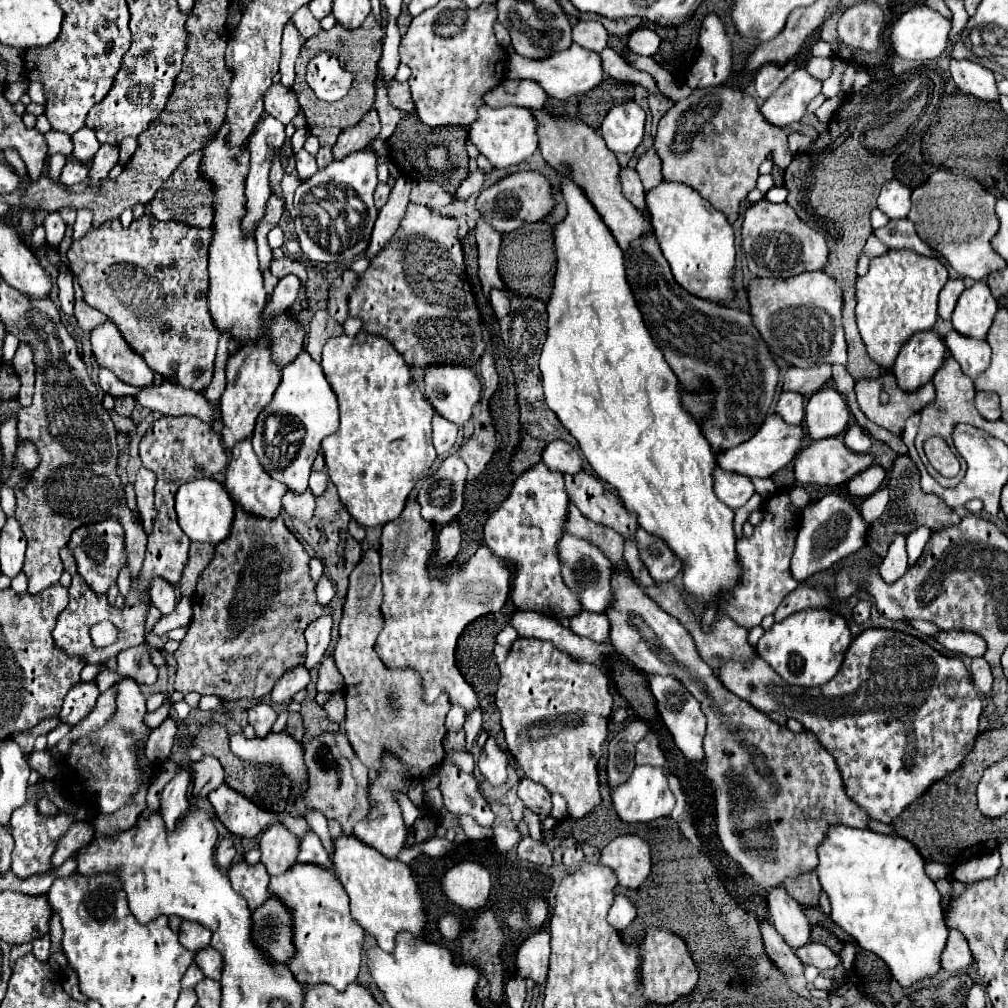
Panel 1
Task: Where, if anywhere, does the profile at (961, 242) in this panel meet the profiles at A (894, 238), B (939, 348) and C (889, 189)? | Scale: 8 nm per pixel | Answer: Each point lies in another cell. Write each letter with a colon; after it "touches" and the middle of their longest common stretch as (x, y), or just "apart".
A: touches (920, 236)
B: apart
C: touches (910, 203)

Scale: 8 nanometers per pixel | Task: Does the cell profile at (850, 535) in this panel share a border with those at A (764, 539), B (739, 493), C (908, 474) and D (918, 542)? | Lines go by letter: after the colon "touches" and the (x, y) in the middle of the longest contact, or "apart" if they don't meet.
A: touches (793, 553)
B: apart
C: touches (866, 534)
D: apart

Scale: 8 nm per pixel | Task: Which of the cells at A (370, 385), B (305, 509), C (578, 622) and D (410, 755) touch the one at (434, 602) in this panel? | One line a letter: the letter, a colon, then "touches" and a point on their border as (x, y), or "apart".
A: touches (398, 516)
B: apart
C: apart
D: touches (403, 665)

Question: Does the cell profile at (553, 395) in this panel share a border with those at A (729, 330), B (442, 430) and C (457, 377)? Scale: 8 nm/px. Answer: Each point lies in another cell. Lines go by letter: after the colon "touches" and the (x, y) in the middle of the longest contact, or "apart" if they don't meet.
A: touches (645, 323)
B: apart
C: apart

